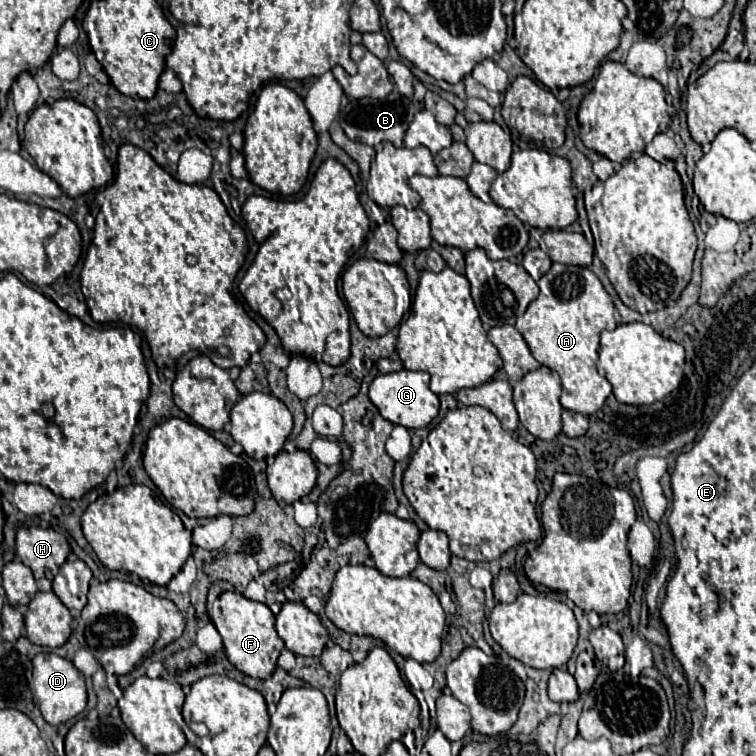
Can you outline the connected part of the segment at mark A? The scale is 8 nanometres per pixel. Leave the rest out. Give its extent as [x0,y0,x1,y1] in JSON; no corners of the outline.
[516,263,618,415]

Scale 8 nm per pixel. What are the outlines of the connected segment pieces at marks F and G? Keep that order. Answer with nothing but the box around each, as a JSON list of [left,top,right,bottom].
[[210,591,284,679],[370,369,440,429]]

